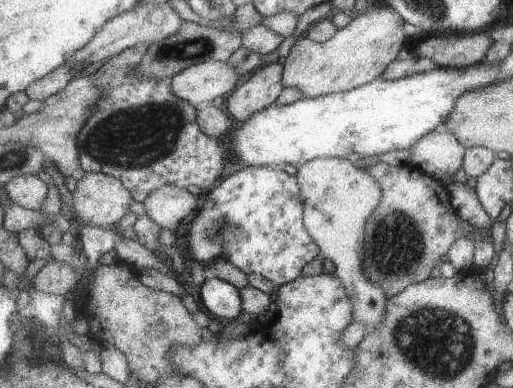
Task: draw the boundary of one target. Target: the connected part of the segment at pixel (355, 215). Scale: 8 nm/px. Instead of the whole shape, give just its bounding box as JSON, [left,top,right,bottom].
[296,156,389,330]

